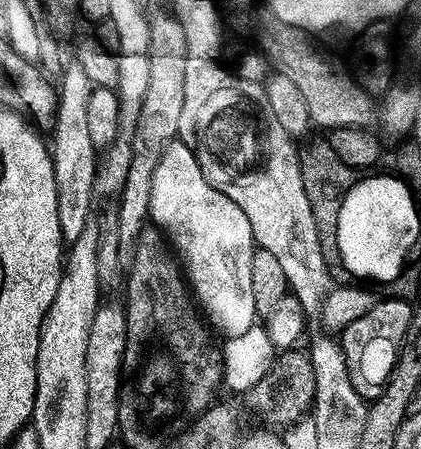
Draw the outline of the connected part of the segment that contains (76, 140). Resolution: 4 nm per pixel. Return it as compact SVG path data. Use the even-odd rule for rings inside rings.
M77 64L67 65L63 69L56 86L58 113L52 127L52 133L54 133L52 157L60 228L63 239L70 244L91 225L90 205L94 202L96 175L100 161L96 148L92 144L92 136L88 132L88 96L94 91L94 87L94 83L88 80L84 68L80 68Z

